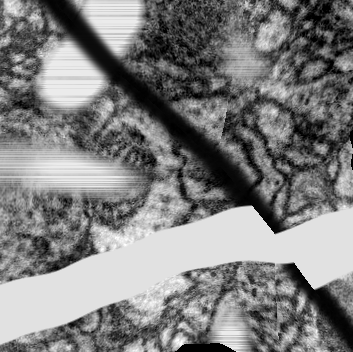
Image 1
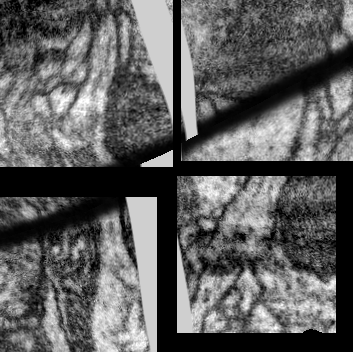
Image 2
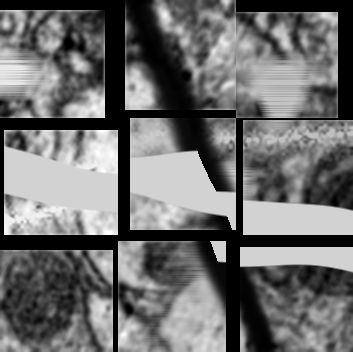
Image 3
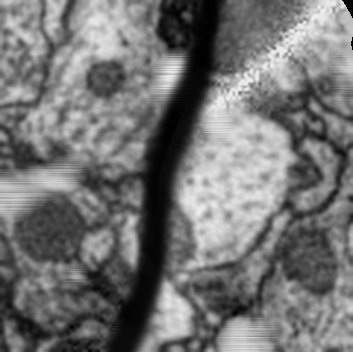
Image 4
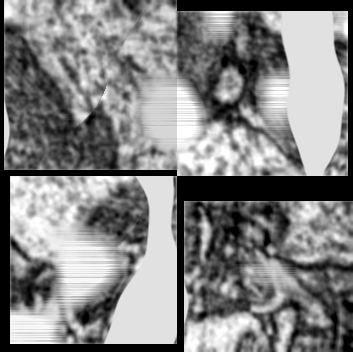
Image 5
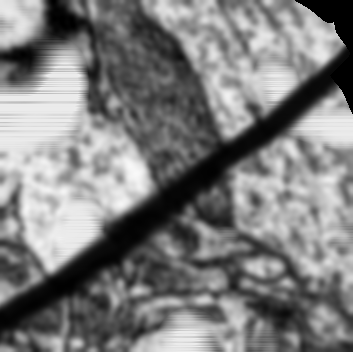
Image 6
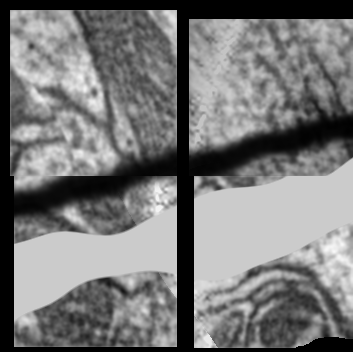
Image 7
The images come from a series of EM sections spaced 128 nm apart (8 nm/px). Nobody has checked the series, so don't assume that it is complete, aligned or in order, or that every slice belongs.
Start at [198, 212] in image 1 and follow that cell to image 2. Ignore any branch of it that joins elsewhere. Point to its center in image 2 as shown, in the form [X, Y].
[189, 234]

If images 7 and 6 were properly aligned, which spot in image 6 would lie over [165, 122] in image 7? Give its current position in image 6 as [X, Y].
[163, 112]

